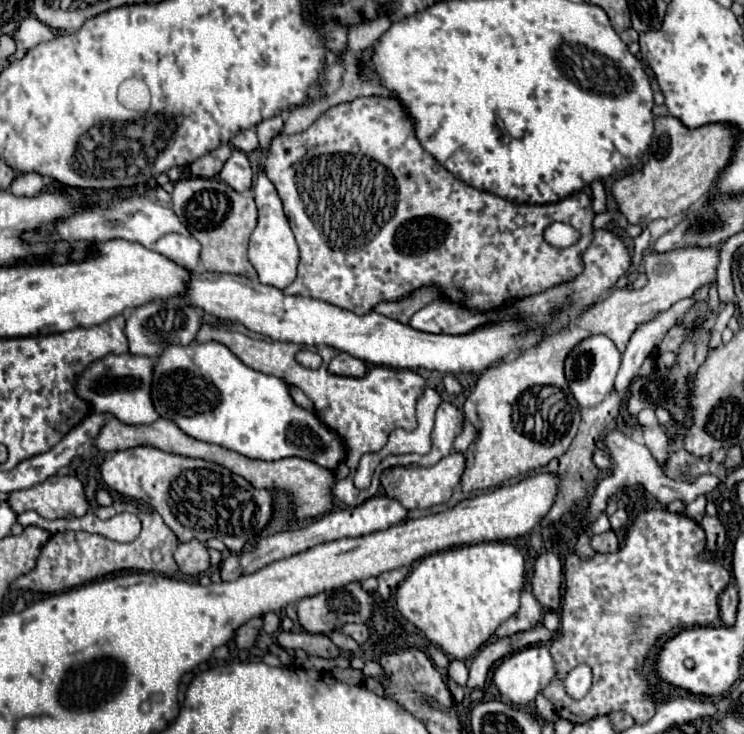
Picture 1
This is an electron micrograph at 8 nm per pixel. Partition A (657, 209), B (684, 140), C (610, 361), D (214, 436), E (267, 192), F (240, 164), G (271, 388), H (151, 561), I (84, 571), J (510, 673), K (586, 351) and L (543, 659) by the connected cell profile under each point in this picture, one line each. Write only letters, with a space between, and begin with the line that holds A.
A B
C K
D G
E
F
H I
J L

